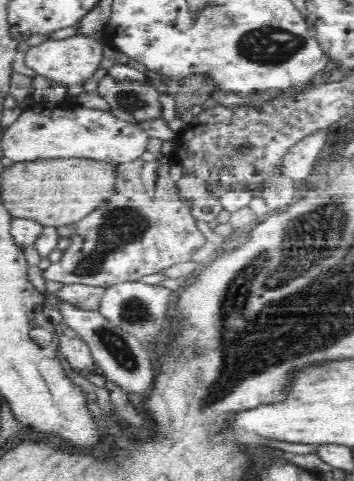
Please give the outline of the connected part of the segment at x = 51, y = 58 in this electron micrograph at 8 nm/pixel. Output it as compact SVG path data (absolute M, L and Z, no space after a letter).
M76 33L76 35L60 38L60 40L48 39L40 44L30 45L24 52L24 64L26 68L34 70L37 75L45 76L54 84L65 85L82 84L87 78L92 77L103 59L103 45L94 36Z

